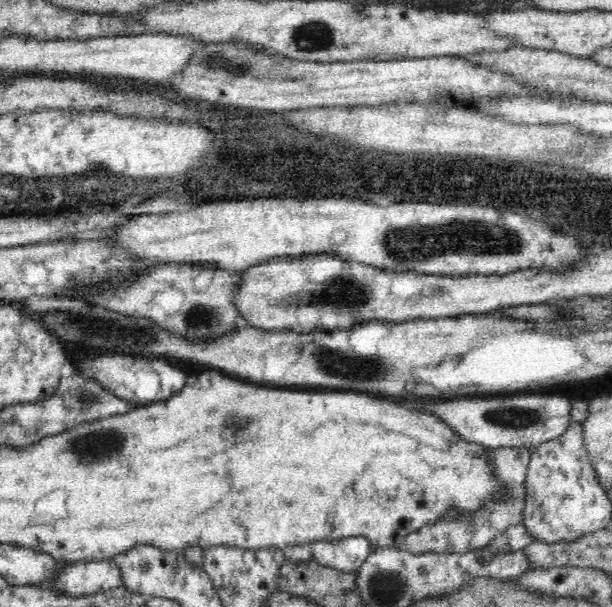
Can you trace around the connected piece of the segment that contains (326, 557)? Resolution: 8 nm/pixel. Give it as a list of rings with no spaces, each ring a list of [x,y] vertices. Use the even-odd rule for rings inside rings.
[[[352,536],[342,540],[308,542],[298,546],[286,546],[285,558],[292,561],[314,561],[326,567],[342,571],[359,570],[374,552],[375,544],[366,536]]]

